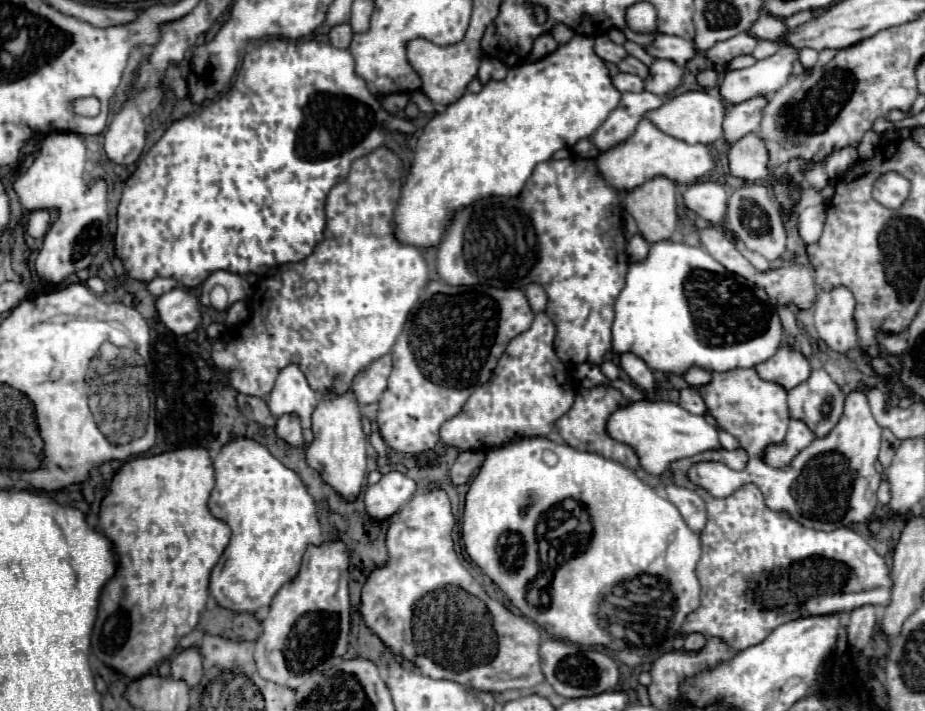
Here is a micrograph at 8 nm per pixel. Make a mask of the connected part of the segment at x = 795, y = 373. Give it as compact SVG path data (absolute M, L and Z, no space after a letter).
M793 340L793 346L781 344L775 356L771 356L767 362L757 364L755 372L761 380L775 382L785 390L791 390L811 376L811 366L803 356L799 342Z

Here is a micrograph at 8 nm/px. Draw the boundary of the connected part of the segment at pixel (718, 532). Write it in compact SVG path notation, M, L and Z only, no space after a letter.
M741 448L733 452L701 452L671 464L675 484L695 488L705 500L709 514L707 526L701 532L703 554L697 566L701 606L685 618L685 634L701 632L705 638L717 636L731 648L745 650L765 640L785 620L797 616L851 612L865 604L889 606L893 584L889 566L855 530L837 528L823 532L807 528L787 512L769 510L761 490L753 484L741 486L727 498L715 498L687 478L687 468L697 462L741 466L747 462L747 452Z

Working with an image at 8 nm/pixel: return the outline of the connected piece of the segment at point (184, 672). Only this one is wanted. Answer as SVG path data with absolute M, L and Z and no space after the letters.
M187 648L179 656L175 656L171 660L171 676L177 680L185 680L189 686L199 684L203 676L201 652L197 648Z

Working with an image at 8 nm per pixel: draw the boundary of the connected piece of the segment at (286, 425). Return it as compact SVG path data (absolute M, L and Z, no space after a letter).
M285 414L277 420L277 434L281 438L285 438L285 442L293 444L293 446L301 446L303 440L303 428L301 428L301 420L297 414Z

